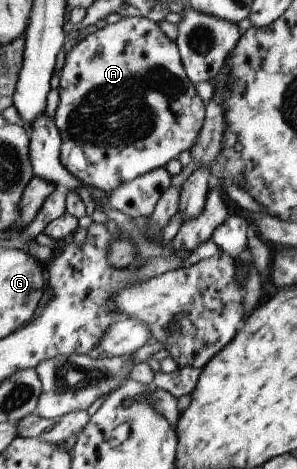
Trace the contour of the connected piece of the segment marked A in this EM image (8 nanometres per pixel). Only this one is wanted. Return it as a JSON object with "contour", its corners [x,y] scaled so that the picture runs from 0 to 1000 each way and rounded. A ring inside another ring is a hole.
{"contour":[[[418,34],[391,49],[357,51],[343,62],[327,62],[316,70],[293,72],[283,83],[269,83],[236,107],[215,111],[215,134],[199,156],[192,198],[199,217],[185,232],[178,256],[202,286],[199,345],[249,382],[340,407],[370,407],[370,403],[397,399],[407,390],[424,390],[492,365],[539,354],[552,356],[572,339],[596,339],[613,322],[633,322],[653,309],[653,296],[660,296],[660,288],[667,288],[687,258],[690,222],[660,200],[653,179],[640,177],[620,156],[586,85],[559,81],[532,49],[465,34]]]}

